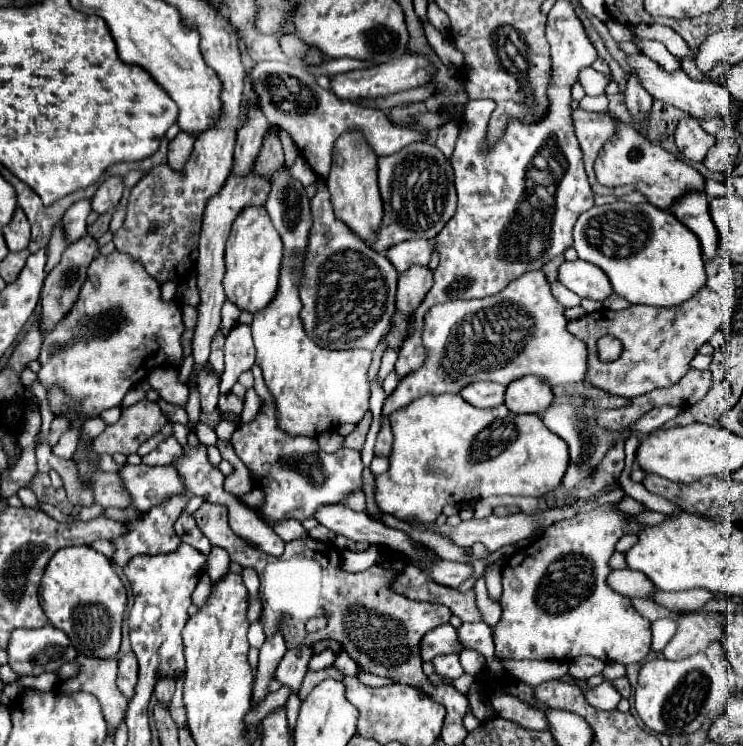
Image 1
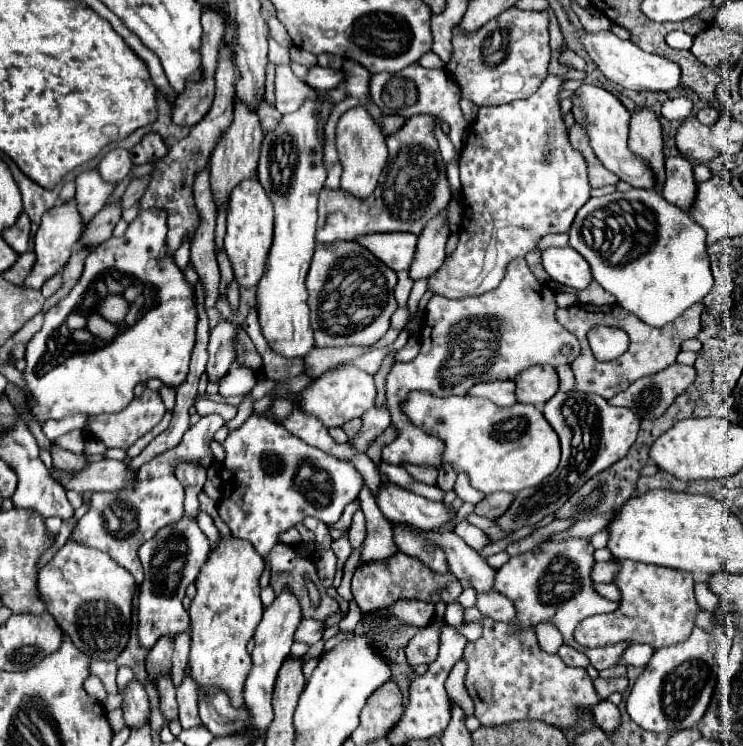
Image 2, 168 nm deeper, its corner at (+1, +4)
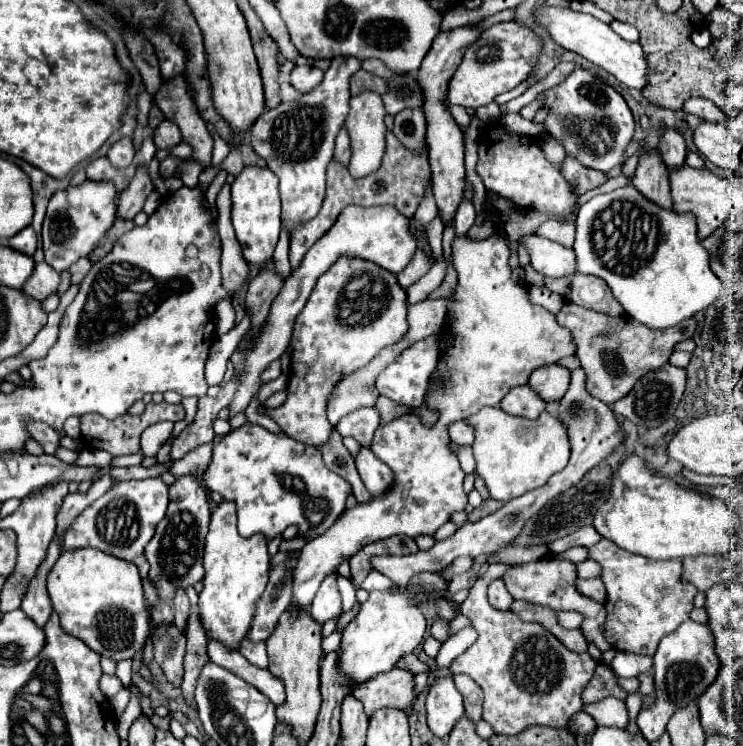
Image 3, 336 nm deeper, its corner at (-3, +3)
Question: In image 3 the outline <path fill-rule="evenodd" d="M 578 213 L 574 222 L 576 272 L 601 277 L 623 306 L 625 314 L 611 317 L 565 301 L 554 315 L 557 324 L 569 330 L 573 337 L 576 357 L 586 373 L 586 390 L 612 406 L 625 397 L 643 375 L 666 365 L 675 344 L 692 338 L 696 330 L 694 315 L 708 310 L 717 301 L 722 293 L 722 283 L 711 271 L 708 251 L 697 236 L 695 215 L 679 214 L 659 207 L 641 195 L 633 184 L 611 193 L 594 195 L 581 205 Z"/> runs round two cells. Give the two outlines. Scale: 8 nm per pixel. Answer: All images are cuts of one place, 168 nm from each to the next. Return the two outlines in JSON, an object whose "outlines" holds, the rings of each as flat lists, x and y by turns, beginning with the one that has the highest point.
{"outlines":[[[633,184,611,193,594,195,581,205,576,223,574,251,576,272,601,277,610,287,624,312,650,329,668,329,685,319,708,310,722,293,722,283,710,268,708,251,697,236,697,221,693,214,666,210,646,199]],[[568,301,554,315,557,324,569,330,573,337,576,357,586,373,586,390,610,406,625,397,643,375,666,365,674,352,674,345,692,338,696,330,694,318,685,319,668,329,650,329,629,314,611,317]]]}

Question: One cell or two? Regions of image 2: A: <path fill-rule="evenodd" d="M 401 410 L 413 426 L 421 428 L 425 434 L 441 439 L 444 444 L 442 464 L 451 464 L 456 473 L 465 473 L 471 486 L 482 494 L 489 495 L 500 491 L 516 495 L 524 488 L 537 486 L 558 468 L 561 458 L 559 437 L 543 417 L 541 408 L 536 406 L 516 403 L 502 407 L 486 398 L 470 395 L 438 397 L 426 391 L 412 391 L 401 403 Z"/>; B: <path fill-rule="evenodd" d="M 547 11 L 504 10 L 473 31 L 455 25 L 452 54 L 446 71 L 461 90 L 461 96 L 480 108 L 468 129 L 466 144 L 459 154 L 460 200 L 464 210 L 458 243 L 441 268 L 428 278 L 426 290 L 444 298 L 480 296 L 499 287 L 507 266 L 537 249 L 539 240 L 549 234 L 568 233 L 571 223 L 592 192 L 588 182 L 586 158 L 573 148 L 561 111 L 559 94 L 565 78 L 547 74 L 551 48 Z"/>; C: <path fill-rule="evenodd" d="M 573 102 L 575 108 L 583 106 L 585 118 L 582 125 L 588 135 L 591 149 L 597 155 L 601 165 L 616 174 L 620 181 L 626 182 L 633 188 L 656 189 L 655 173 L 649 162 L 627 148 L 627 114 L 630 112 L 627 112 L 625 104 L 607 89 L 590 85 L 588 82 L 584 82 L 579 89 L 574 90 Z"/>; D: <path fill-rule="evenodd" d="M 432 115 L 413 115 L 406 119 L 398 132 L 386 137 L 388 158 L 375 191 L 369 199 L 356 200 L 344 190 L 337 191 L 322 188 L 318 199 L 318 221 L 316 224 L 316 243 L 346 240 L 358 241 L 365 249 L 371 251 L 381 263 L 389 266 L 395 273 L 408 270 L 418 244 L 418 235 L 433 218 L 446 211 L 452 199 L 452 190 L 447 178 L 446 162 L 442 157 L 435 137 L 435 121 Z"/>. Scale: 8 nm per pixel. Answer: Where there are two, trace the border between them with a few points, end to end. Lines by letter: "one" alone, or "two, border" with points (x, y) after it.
A: one
B: two, border (548, 74), (537, 89), (527, 97), (517, 98), (501, 105), (480, 107)
C: one
D: two, border (417, 235), (411, 232), (392, 231), (369, 233), (357, 240)

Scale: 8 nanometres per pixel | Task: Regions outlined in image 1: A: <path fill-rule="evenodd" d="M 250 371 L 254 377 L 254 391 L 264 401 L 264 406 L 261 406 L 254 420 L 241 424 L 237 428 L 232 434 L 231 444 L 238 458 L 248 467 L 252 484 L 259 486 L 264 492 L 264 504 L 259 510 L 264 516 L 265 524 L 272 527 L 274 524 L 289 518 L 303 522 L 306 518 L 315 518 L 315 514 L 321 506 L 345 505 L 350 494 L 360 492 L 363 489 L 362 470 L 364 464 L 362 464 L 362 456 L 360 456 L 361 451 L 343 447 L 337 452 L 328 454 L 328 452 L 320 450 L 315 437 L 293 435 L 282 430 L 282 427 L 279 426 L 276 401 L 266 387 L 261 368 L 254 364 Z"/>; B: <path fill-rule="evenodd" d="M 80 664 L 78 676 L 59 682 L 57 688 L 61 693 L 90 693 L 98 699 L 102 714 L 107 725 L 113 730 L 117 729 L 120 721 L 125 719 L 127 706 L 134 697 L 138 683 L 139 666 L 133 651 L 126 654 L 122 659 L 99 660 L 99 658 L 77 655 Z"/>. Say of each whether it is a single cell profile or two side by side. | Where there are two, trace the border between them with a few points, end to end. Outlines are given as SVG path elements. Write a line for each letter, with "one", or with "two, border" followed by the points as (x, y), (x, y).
A: one
B: two, border (118, 660), (116, 687), (128, 701)

